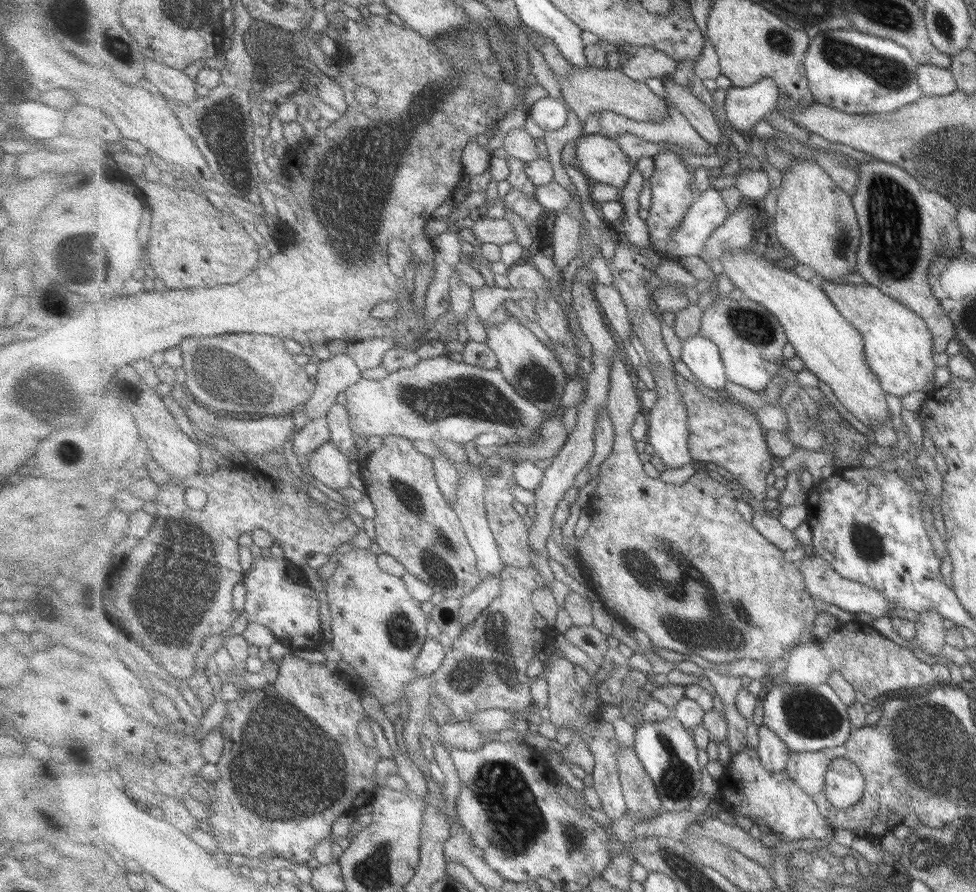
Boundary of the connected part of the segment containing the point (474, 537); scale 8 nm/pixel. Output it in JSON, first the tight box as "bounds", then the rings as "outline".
{"bounds":[453,466,506,582],"outline":[[[479,466],[471,467],[466,470],[466,473],[462,474],[461,480],[459,480],[459,488],[457,488],[457,492],[455,492],[455,494],[457,494],[457,496],[455,496],[455,506],[453,506],[462,521],[463,528],[466,531],[471,546],[478,556],[477,568],[479,568],[479,572],[481,572],[482,582],[485,582],[487,578],[499,576],[506,566],[501,558],[496,538],[488,521],[485,502],[486,490],[486,480],[481,469],[479,469]]]}

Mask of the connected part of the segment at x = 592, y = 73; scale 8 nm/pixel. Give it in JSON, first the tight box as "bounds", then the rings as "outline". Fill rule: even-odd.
{"bounds":[556,65,670,122],"outline":[[[571,65],[571,69],[568,70],[566,76],[556,76],[557,84],[559,84],[559,90],[565,100],[567,106],[583,121],[587,120],[593,112],[614,112],[639,122],[654,121],[654,122],[665,122],[670,116],[670,108],[668,107],[668,100],[657,96],[655,92],[651,92],[651,88],[643,82],[632,80],[630,76],[626,75],[620,68],[616,69],[605,69],[601,67],[593,66],[582,66],[577,68]]]}

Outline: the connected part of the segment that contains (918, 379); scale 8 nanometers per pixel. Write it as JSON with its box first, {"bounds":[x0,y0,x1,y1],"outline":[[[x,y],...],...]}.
{"bounds":[822,282,935,399],"outline":[[[823,282],[822,288],[826,290],[827,297],[834,302],[838,312],[864,337],[867,365],[878,376],[883,390],[899,399],[915,390],[935,392],[934,337],[927,322],[919,314],[875,286]]]}

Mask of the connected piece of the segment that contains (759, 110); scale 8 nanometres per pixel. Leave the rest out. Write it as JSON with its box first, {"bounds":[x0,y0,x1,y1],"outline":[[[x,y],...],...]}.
{"bounds":[720,78,782,132],"outline":[[[772,78],[762,79],[746,88],[732,87],[727,90],[725,103],[720,112],[737,132],[748,132],[757,122],[767,120],[769,113],[776,110],[778,100],[782,98]]]}

